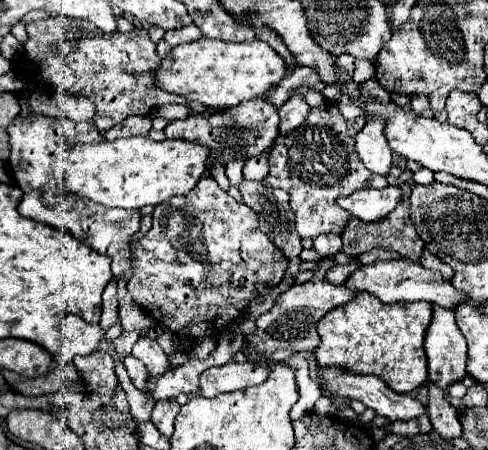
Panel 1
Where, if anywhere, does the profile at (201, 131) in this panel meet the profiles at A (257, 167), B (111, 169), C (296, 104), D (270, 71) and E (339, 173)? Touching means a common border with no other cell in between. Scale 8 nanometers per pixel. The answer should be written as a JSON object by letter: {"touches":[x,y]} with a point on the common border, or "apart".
{"A":{"touches":[256,155]},"B":{"touches":[194,142]},"C":{"touches":[278,121]},"D":{"touches":[243,101]},"E":{"touches":[273,143]}}

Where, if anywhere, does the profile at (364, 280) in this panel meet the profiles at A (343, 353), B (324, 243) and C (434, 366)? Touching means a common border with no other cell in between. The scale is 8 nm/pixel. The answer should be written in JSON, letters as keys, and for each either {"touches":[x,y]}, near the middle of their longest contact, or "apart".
{"A":{"touches":[393,303]},"B":"apart","C":{"touches":[443,307]}}

